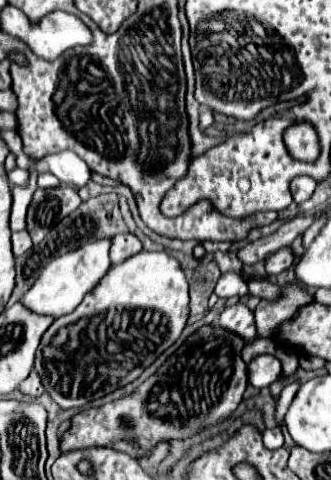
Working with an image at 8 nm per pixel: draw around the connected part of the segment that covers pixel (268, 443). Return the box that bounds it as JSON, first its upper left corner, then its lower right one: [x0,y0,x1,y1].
[262,426,284,450]

